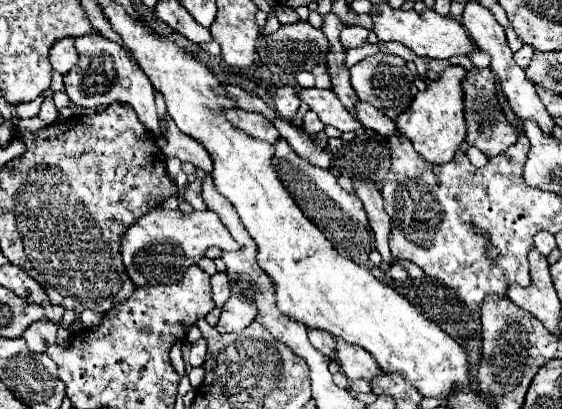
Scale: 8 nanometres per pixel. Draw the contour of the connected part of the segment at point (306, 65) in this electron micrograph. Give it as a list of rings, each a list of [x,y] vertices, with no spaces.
[[[296,21],[290,25],[282,25],[276,33],[260,37],[258,39],[258,55],[264,65],[272,73],[284,73],[284,75],[296,75],[300,71],[312,71],[318,65],[326,65],[328,57],[328,39],[320,29],[314,29],[308,21]]]

